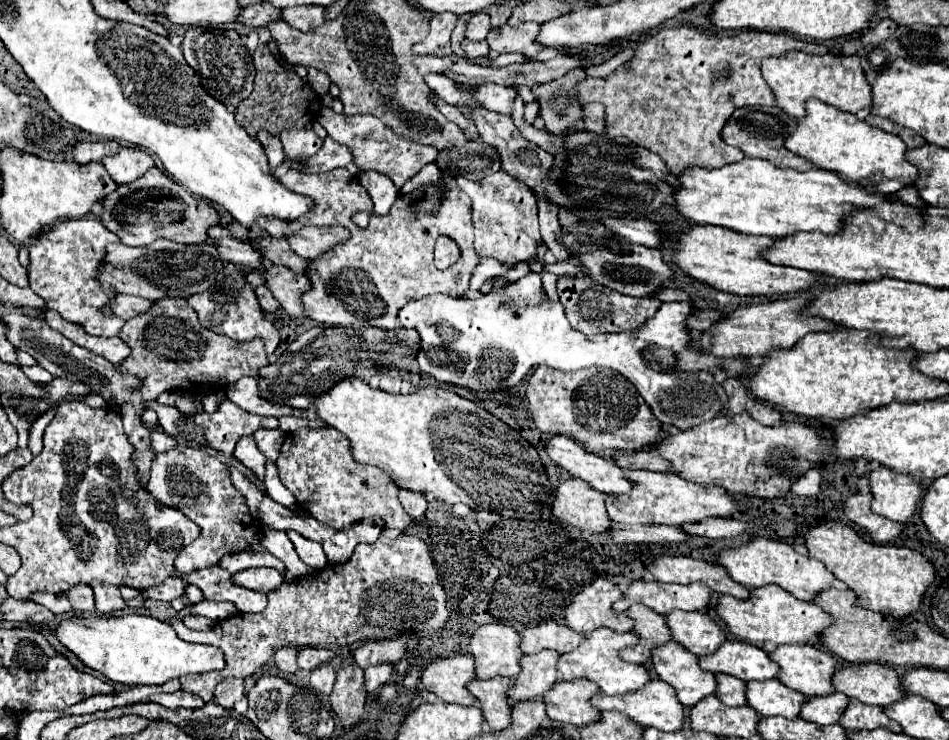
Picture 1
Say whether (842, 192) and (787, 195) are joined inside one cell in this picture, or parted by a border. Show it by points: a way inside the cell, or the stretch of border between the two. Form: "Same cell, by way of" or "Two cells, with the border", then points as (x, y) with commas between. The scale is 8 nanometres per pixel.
Same cell, by way of (814, 193)

